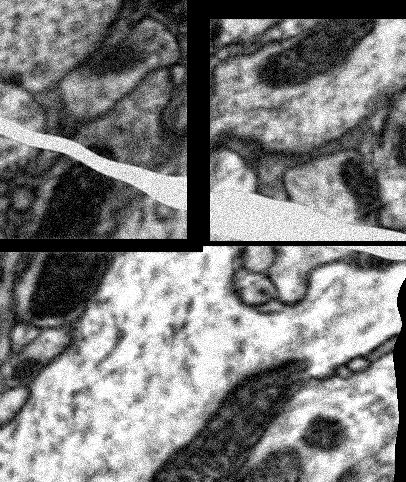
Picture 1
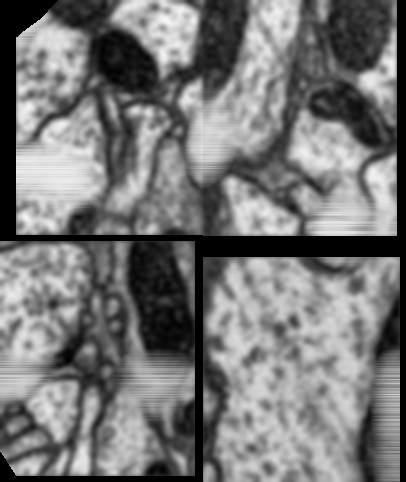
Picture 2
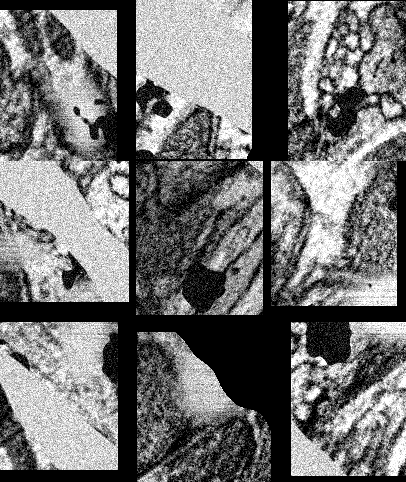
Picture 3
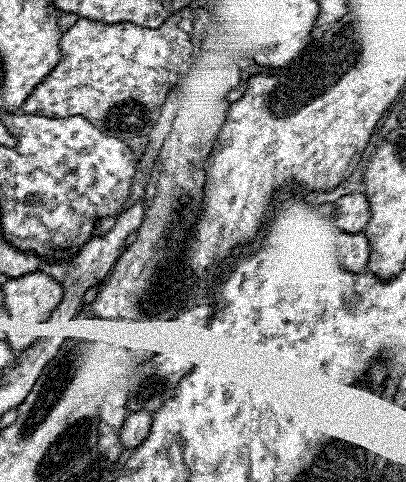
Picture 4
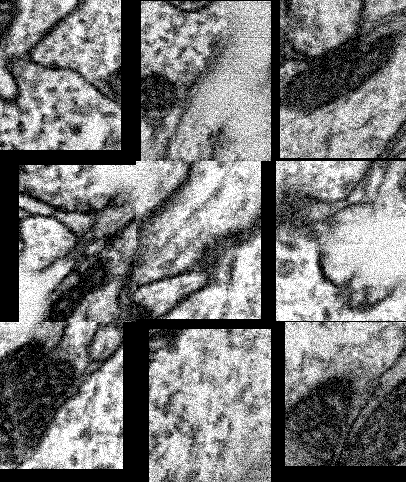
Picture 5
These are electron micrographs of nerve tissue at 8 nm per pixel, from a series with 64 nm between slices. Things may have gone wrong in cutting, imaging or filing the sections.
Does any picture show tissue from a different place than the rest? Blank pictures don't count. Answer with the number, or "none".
3

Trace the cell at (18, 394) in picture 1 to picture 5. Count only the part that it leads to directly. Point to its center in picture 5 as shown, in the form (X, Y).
(107, 339)

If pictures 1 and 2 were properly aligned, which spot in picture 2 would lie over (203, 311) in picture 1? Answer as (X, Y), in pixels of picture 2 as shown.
(304, 306)

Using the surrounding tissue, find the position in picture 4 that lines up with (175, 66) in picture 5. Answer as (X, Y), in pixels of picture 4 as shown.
(150, 86)

